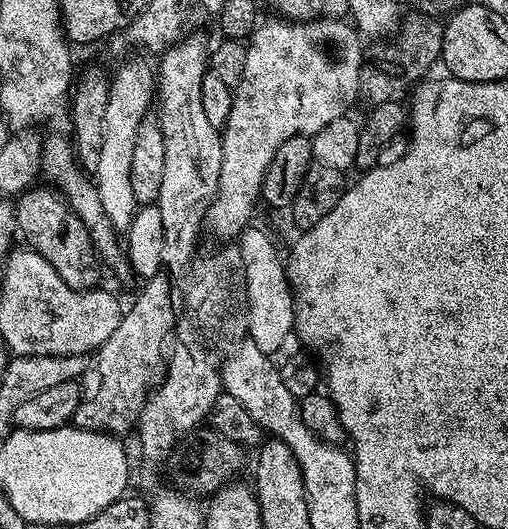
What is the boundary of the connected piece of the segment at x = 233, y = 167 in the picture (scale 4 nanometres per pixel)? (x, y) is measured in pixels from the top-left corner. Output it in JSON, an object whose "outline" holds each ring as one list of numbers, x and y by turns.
{"outline":[[318,17,304,21,272,18,266,23,264,20,247,40,243,77,233,91,233,108,221,131,223,161,219,169,217,195,213,198,207,216,208,230,213,230,221,241,236,240,250,226,253,202,261,199,263,177,267,173,267,165,271,165,271,157,275,157,275,149,279,149,287,137,311,137,319,133,319,129,331,125,331,121,346,118,350,114,349,106,353,102,356,104,359,99,363,39,352,22,341,17]]}

